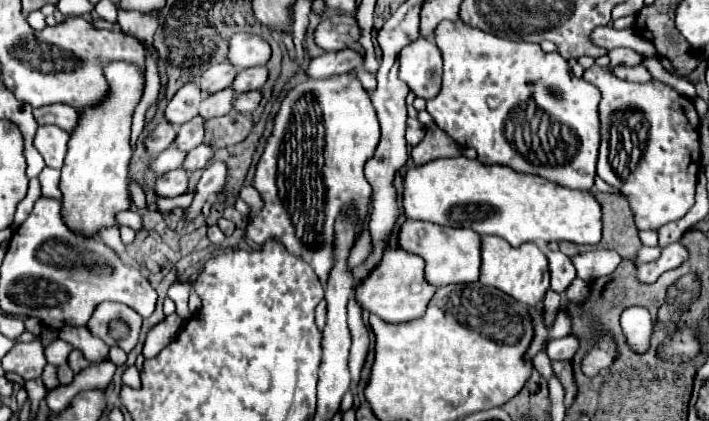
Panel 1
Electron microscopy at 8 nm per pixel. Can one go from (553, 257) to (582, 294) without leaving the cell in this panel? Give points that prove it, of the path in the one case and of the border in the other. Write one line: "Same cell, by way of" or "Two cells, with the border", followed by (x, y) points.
Two cells, with the border (563, 295), (563, 293), (566, 291), (566, 288), (570, 285), (570, 282), (572, 282), (572, 280), (574, 280), (574, 278), (577, 277)

